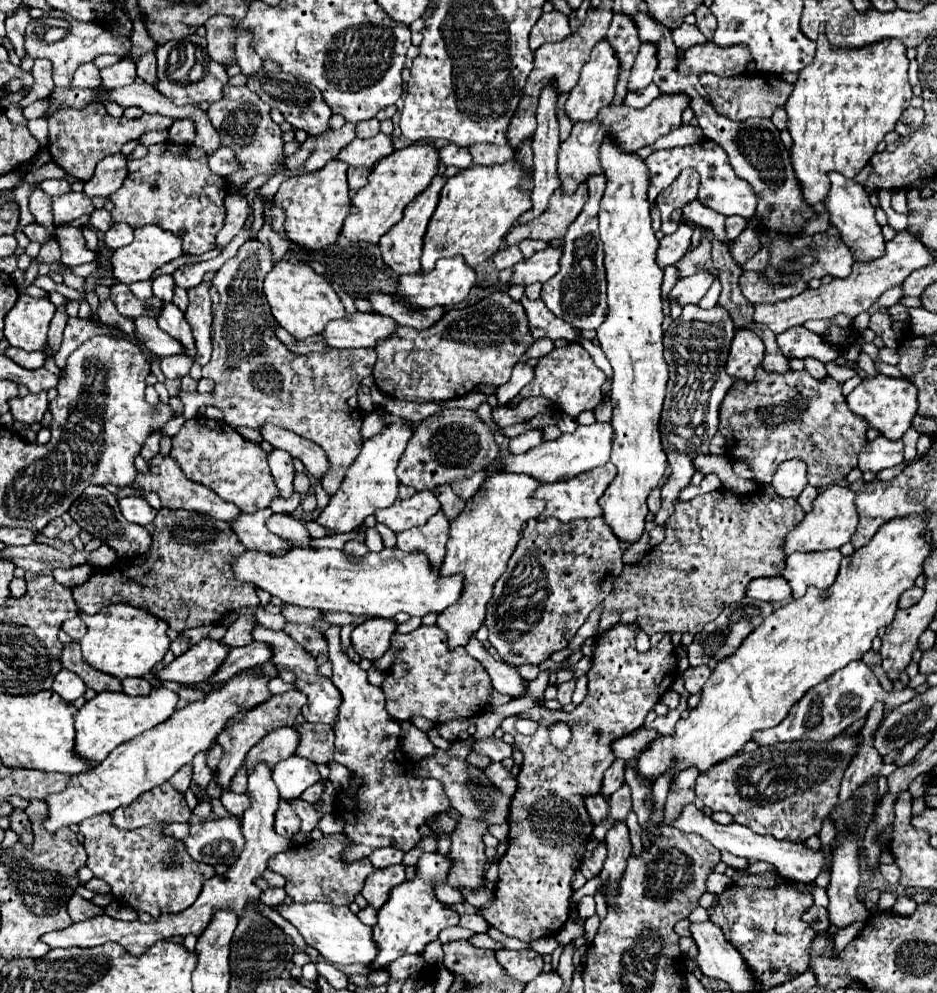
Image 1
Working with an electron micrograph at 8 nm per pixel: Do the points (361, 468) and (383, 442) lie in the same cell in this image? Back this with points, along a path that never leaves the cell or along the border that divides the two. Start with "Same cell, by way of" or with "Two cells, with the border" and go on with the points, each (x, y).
Same cell, by way of (364, 464)

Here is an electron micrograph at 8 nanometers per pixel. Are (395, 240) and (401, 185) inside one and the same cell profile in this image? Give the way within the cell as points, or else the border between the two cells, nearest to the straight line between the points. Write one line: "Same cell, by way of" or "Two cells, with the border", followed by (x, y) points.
Two cells, with the border (379, 245), (381, 238), (403, 219), (404, 209), (420, 193), (423, 193), (424, 189), (428, 188), (428, 185), (431, 184), (432, 179), (438, 173)

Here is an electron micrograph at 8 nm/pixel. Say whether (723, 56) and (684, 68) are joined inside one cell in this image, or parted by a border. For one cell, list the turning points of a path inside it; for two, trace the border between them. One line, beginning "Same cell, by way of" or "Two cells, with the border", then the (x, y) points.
Same cell, by way of (702, 59)

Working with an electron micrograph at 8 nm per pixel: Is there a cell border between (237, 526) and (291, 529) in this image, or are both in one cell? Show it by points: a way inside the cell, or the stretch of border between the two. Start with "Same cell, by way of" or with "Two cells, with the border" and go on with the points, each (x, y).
Two cells, with the border (273, 514), (266, 521), (266, 527), (272, 533), (274, 533), (274, 535), (277, 535), (278, 537), (281, 537), (282, 539), (285, 539), (288, 542)

